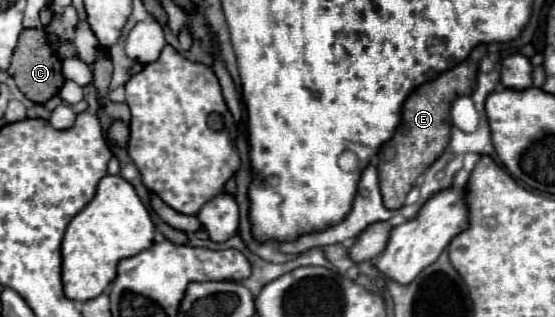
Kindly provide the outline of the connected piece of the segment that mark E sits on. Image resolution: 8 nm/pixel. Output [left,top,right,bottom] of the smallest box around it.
[379,51,483,209]

